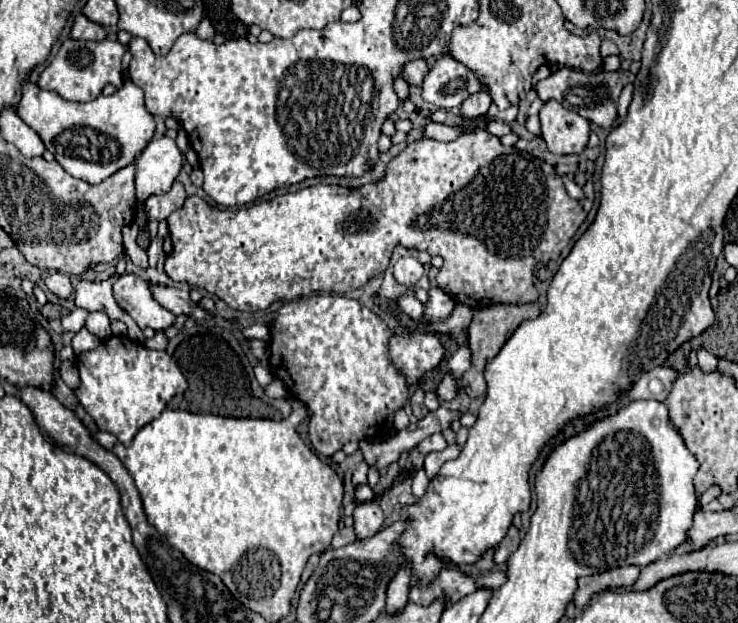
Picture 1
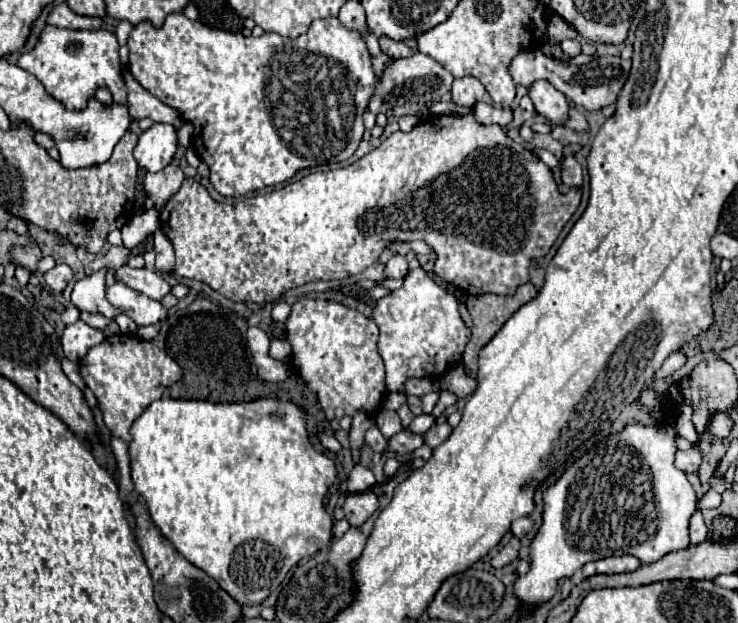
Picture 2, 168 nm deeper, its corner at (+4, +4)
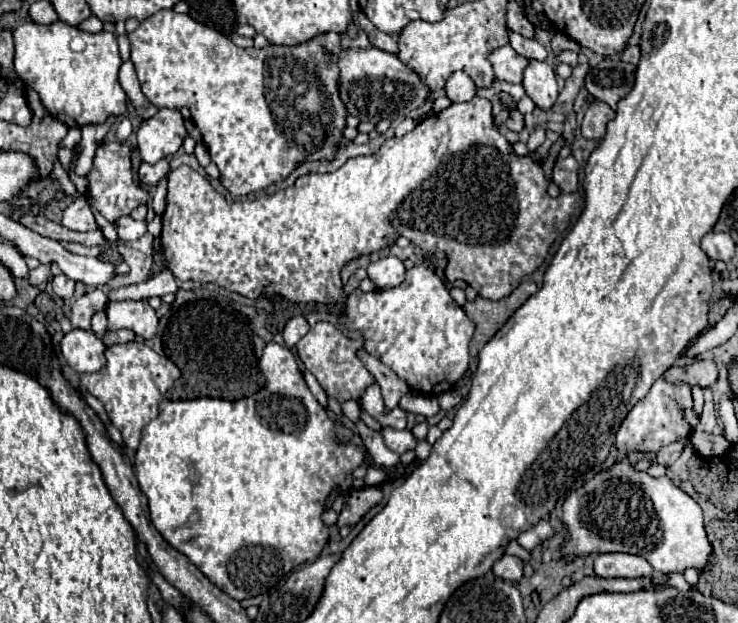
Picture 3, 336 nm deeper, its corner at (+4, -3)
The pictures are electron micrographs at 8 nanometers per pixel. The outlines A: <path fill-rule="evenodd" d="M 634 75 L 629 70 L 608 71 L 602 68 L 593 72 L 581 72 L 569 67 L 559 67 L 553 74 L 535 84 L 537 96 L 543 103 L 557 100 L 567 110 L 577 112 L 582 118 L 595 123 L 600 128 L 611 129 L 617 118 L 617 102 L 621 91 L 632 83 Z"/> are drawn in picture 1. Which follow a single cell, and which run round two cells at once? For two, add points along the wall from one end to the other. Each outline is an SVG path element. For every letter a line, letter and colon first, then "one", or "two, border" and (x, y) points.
A: one

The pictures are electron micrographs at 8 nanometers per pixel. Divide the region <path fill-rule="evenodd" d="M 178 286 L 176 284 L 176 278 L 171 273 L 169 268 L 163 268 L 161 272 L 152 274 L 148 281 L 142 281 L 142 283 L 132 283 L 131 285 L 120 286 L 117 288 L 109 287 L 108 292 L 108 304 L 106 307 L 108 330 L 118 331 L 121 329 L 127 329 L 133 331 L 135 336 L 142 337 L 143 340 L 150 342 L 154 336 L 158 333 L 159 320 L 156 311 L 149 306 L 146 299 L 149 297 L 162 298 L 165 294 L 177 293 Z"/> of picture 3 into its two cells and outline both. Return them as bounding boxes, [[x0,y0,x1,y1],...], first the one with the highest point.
[[108,268,178,301],[104,300,159,342]]

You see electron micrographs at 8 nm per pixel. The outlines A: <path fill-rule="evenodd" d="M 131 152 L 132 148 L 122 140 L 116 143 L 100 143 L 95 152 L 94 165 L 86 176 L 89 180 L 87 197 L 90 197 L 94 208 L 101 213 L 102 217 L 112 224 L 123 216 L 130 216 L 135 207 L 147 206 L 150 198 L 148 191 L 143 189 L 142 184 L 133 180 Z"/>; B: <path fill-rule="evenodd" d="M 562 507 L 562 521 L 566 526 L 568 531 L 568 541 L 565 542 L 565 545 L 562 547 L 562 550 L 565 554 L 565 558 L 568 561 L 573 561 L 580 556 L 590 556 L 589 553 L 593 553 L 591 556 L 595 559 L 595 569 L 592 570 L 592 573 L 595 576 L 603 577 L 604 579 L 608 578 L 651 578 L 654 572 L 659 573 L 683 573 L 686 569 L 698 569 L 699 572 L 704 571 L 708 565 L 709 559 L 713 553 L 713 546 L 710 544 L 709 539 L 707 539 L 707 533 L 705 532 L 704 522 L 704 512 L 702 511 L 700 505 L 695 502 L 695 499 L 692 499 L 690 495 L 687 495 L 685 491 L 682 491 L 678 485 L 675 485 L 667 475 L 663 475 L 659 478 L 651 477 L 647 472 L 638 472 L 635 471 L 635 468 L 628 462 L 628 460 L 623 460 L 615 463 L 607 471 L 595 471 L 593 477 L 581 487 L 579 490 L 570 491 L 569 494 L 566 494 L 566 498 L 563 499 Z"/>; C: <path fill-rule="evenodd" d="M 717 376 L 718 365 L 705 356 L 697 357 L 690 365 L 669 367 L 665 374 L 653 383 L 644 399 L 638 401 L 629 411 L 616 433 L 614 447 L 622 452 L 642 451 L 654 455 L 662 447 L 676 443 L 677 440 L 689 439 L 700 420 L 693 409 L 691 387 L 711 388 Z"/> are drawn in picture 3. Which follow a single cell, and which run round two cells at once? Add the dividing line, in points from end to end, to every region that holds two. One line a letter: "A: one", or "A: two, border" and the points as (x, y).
A: one
B: two, border (594, 555), (600, 552), (617, 551), (637, 554), (642, 556), (654, 571)
C: two, border (661, 376), (670, 381), (683, 381), (691, 386)

